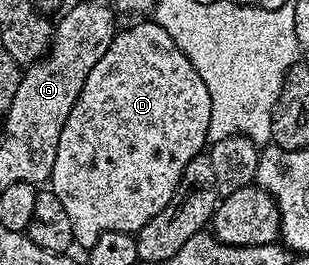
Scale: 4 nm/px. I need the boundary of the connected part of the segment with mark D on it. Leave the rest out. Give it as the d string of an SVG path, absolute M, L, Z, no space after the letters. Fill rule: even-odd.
M147 20L147 22L138 22L135 26L128 27L127 30L119 29L115 33L114 39L108 44L108 52L104 52L104 56L100 56L100 60L96 60L96 68L92 68L92 72L88 72L88 80L84 80L84 88L80 92L76 104L72 104L72 112L68 112L68 120L64 120L64 128L60 132L60 140L56 148L56 160L52 164L52 172L48 179L49 189L54 191L60 204L64 204L64 212L68 212L68 220L72 220L75 243L79 247L82 245L82 248L88 248L104 232L119 230L128 234L144 228L144 224L148 224L148 220L152 220L152 216L156 216L156 212L160 212L160 208L164 208L164 204L168 204L168 200L172 200L172 196L184 176L186 165L207 149L208 124L211 116L212 100L208 96L208 88L204 84L204 80L200 80L200 72L196 72L192 60L188 60L188 56L184 56L184 52L180 52L180 48L172 40L172 36L168 36L168 32L164 32L164 28L160 28L158 22Z

